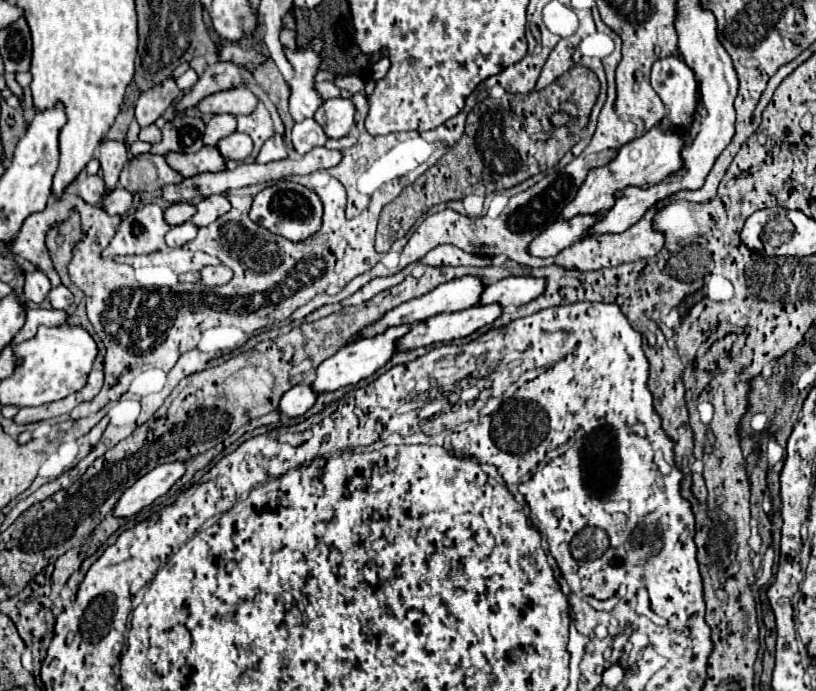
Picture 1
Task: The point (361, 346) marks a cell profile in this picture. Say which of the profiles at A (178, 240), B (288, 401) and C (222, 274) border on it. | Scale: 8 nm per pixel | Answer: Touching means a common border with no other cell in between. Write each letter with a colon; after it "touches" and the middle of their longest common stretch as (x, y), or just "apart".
A: apart
B: touches (312, 389)
C: apart

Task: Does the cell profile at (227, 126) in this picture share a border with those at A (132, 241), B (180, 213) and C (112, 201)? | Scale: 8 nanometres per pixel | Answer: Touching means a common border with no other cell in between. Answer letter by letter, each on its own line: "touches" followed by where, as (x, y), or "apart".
A: apart
B: apart
C: apart

